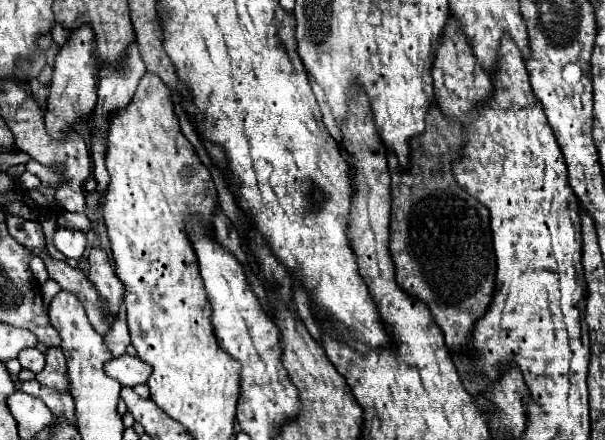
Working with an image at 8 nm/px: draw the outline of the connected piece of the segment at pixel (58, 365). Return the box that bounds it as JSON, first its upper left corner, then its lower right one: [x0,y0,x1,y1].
[35,346,71,392]

